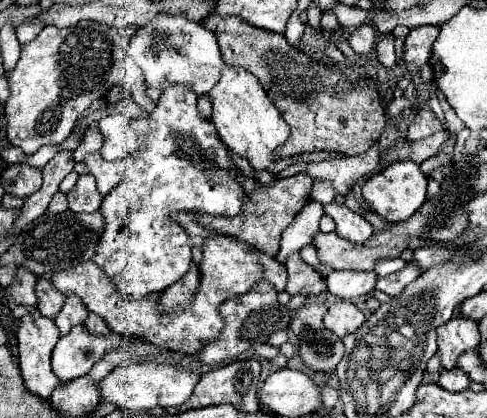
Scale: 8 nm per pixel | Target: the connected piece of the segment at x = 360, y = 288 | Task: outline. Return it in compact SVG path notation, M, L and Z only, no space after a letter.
M340 270L332 272L332 276L326 278L328 292L344 298L354 300L360 296L368 296L376 288L378 274L374 272L356 272L356 270Z

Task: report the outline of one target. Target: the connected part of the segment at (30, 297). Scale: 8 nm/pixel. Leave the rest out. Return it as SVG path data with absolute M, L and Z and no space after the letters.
M23 266L18 268L18 274L10 286L10 292L16 304L26 304L26 306L38 304L36 294L34 294L34 282L36 282L36 276L32 272Z

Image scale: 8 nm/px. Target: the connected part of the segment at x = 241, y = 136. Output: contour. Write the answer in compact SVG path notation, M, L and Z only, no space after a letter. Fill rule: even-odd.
M224 66L220 80L206 96L212 102L212 122L222 142L238 156L246 158L254 170L266 170L268 164L274 162L272 158L274 148L286 142L290 128L282 120L278 108L270 102L266 92L262 90L258 78L254 78L250 72L242 68Z

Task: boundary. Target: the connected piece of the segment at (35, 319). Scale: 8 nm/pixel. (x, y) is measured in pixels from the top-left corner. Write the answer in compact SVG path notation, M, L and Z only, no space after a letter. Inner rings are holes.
M40 312L26 314L24 318L20 318L18 358L20 358L20 376L22 376L26 392L30 392L34 396L40 396L40 398L48 398L50 392L60 384L60 380L52 372L52 364L50 364L52 350L54 350L58 338L60 338L60 332L58 332L54 320L44 318Z

